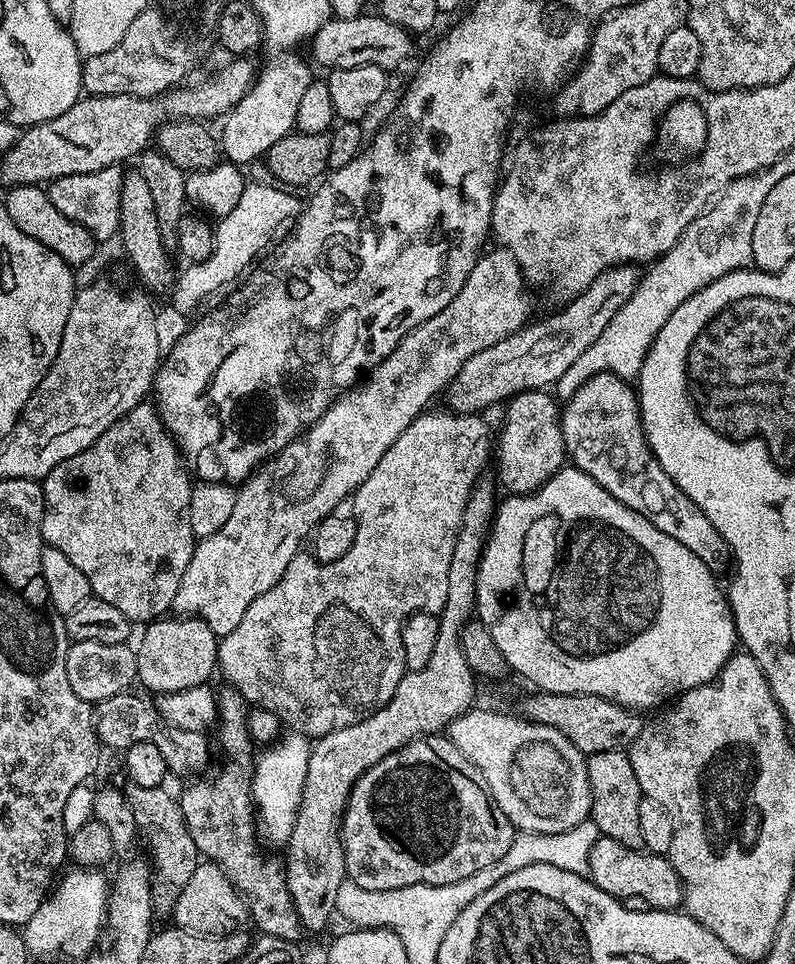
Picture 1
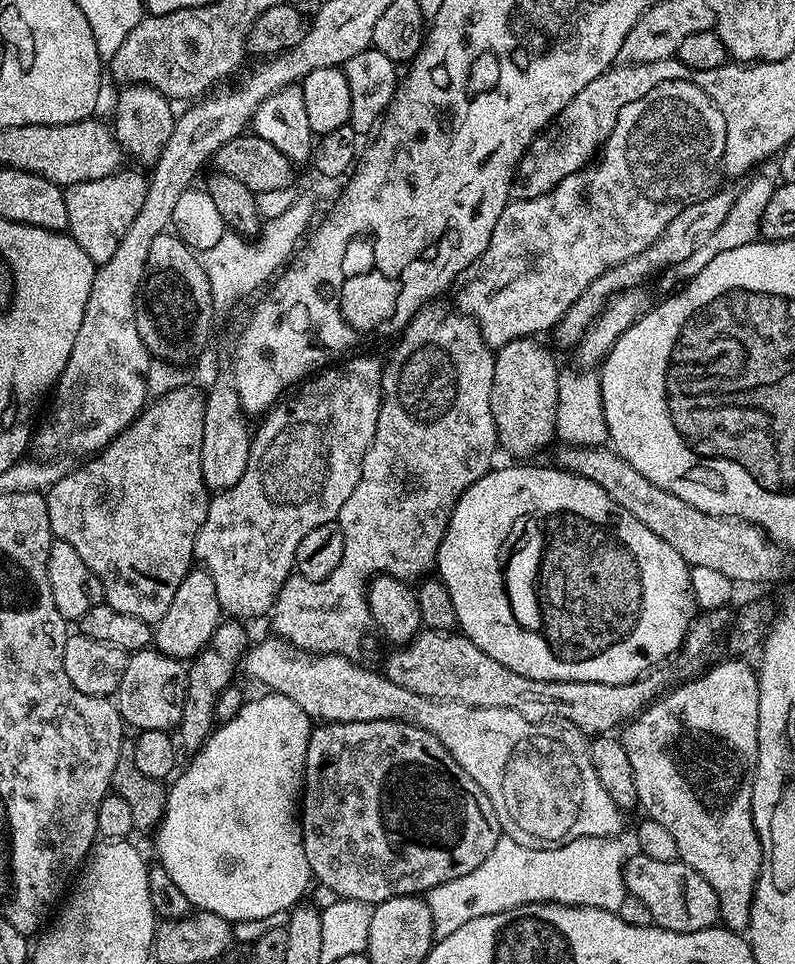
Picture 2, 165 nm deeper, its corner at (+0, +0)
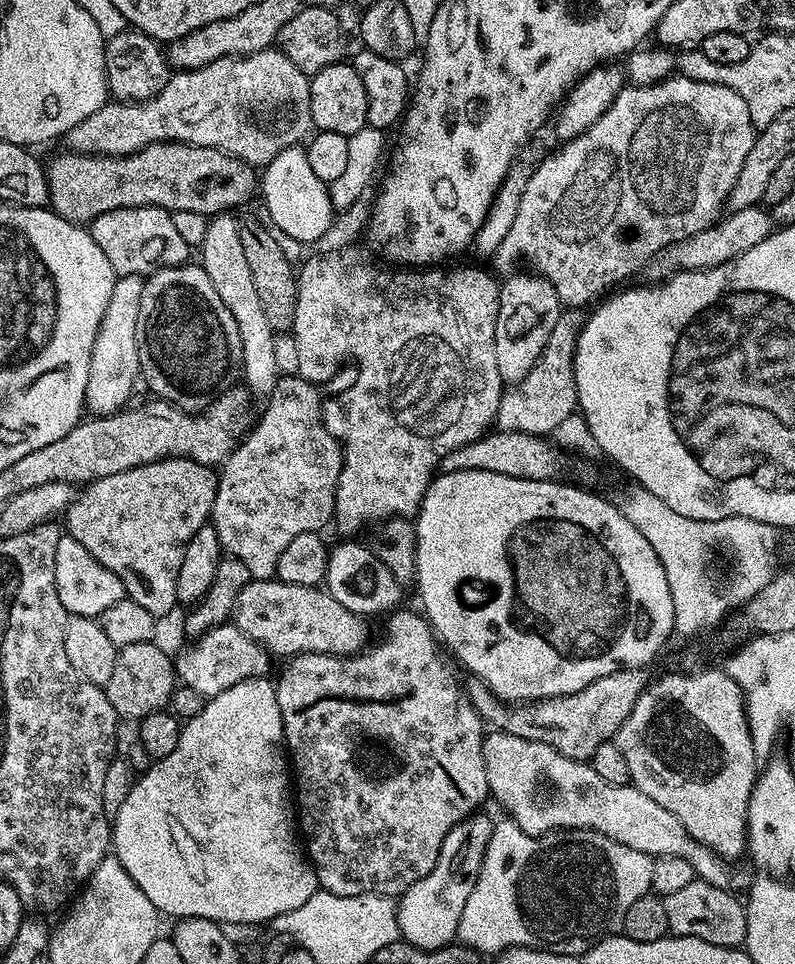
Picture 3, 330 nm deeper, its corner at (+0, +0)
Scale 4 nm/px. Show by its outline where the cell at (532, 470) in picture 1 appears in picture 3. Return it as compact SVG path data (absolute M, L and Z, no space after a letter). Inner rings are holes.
M535 270L519 271L505 275L500 284L498 322L494 334L498 374L508 386L518 383L526 378L526 374L530 374L530 370L534 370L546 346L546 338L550 338L550 330L554 330L554 322L558 322L562 311L558 294L545 276Z

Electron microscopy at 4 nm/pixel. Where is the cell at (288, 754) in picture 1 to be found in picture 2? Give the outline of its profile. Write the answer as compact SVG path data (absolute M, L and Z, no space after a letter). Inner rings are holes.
M275 694L263 695L258 697L257 700L245 699L244 704L238 710L238 714L234 718L230 718L230 722L220 724L212 735L204 741L201 748L197 748L191 753L192 761L185 766L184 773L182 773L182 768L179 775L171 781L171 784L173 783L172 788L170 784L167 789L164 816L154 829L156 856L160 859L157 860L159 867L166 870L166 874L170 876L174 886L178 886L178 890L182 890L182 894L186 894L186 898L192 904L193 909L213 912L222 918L226 918L229 922L237 922L236 920L268 920L271 916L278 915L279 912L281 914L287 913L303 901L300 900L303 896L305 899L306 893L314 880L310 870L310 862L306 862L306 850L304 849L304 839L300 833L300 817L298 815L304 787L306 746L314 724L306 714L306 710L299 708L295 702L290 702L290 698Z

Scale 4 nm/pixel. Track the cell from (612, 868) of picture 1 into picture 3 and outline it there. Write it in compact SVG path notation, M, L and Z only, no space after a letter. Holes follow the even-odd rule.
M691 880L682 890L663 897L669 933L702 938L702 942L710 942L714 946L740 948L746 938L746 910L741 897L739 900L736 896L739 895L726 888L710 886L710 882L705 880Z

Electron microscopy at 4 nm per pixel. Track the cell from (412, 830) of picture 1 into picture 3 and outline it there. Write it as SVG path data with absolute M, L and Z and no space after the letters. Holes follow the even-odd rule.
M393 611L387 617L388 633L377 644L376 641L369 643L364 651L356 653L355 656L301 652L299 656L293 656L285 663L288 665L281 670L280 677L275 677L274 680L278 694L278 710L282 710L284 744L290 757L291 771L294 773L294 804L298 809L298 828L302 833L302 844L306 849L307 859L316 872L319 887L325 892L333 892L339 896L403 896L407 888L418 882L418 878L426 878L426 874L434 870L434 862L438 862L438 854L442 850L446 834L450 834L450 830L454 830L454 826L461 824L467 816L473 815L479 809L476 807L490 796L484 761L486 722L472 705L465 685L456 681L456 672L452 669L453 661L446 655L431 624L419 611L404 611Z

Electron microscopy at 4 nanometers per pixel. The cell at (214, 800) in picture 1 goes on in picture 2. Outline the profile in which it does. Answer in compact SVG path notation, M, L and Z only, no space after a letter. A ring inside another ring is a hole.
M228 618L225 619L216 629L214 630L214 634L210 638L210 642L206 642L206 646L202 651L198 653L198 655L192 657L190 663L187 665L188 670L188 677L186 678L186 696L184 698L184 701L182 702L182 718L180 719L179 725L178 725L178 733L180 732L179 739L182 741L184 739L184 744L186 747L188 747L188 750L195 750L197 748L201 748L201 746L204 744L204 741L208 739L209 736L212 735L214 731L214 725L217 723L216 715L214 714L214 702L218 702L218 694L222 694L222 690L226 690L230 687L230 685L233 683L232 675L235 674L235 672L238 672L238 669L241 667L244 653L248 651L250 647L250 639L248 640L248 632L246 629L243 628L241 621L236 618Z

